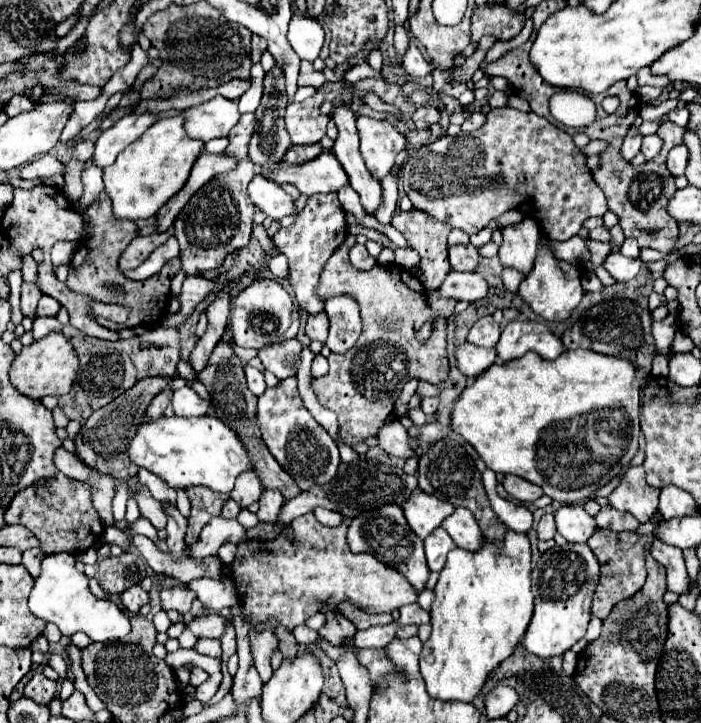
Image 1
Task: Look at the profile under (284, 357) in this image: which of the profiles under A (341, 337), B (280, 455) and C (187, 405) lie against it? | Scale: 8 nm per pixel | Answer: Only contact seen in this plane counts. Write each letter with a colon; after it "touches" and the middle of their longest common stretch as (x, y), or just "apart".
A: apart
B: touches (287, 377)
C: apart

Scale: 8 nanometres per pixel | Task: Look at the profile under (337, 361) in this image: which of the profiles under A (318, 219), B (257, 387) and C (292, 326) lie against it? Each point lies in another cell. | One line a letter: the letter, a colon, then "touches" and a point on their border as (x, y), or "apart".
A: touches (323, 267)
B: apart
C: apart

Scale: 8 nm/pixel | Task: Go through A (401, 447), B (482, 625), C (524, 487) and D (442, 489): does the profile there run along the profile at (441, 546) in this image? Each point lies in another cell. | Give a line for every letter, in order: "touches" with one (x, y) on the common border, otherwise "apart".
A: apart
B: touches (445, 560)
C: apart
D: apart

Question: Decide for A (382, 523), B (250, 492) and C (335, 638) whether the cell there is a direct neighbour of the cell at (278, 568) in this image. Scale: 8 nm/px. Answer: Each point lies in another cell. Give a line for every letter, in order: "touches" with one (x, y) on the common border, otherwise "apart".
A: touches (379, 560)
B: apart
C: touches (328, 607)

